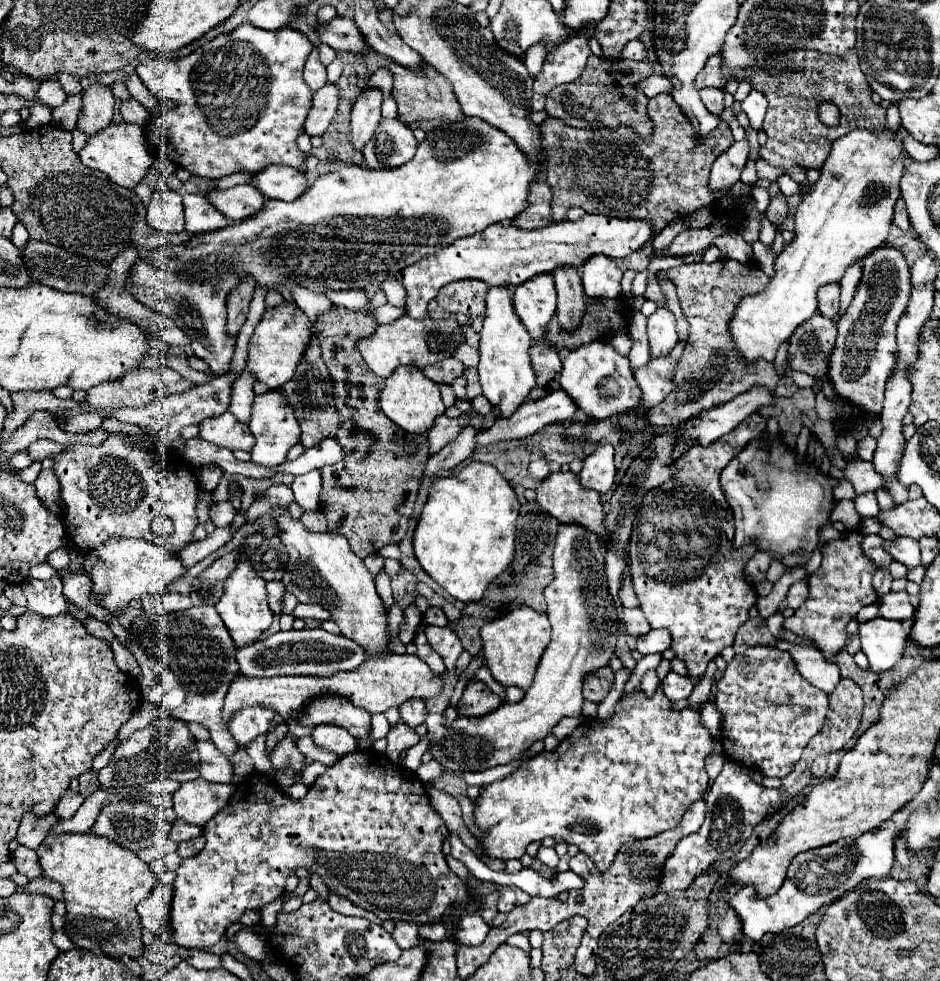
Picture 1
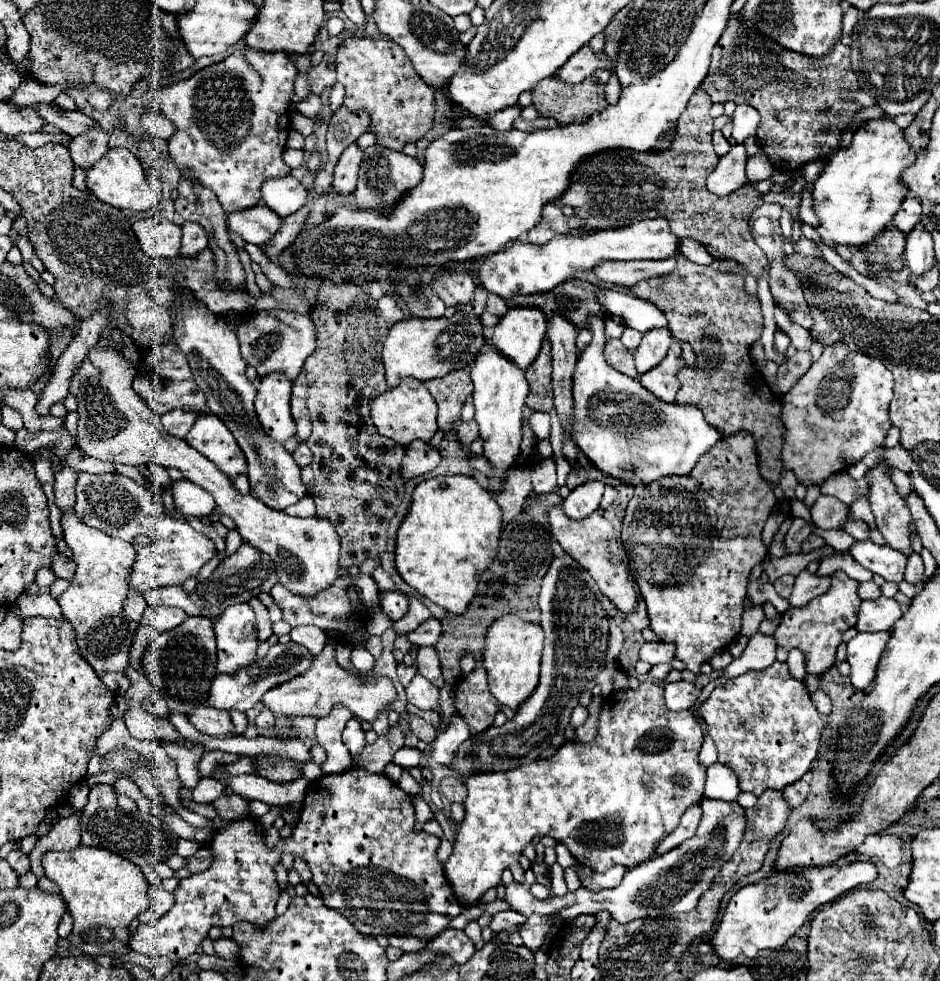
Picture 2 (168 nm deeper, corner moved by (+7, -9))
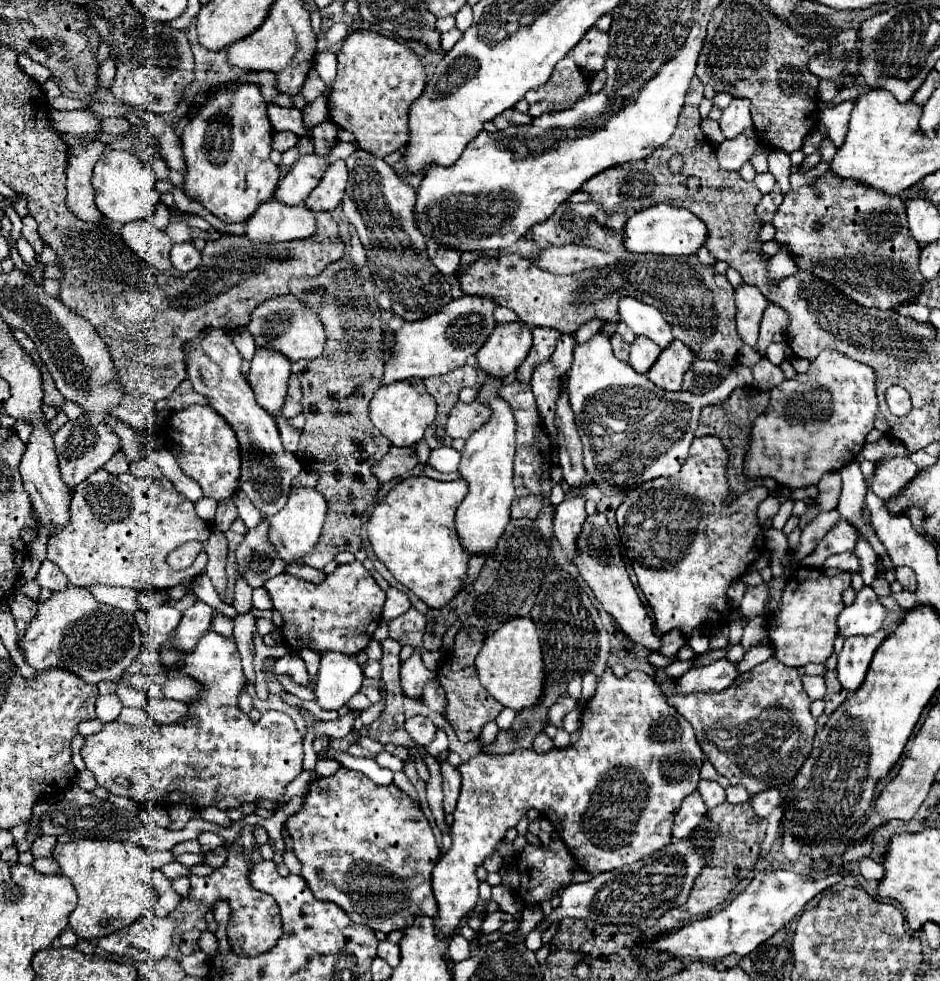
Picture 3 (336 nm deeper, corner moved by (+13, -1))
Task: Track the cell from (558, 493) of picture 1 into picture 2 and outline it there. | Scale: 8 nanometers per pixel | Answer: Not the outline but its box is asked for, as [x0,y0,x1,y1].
[549,507,637,613]

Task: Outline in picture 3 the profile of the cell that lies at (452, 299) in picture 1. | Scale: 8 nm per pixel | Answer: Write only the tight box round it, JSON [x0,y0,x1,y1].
[427,239,461,279]

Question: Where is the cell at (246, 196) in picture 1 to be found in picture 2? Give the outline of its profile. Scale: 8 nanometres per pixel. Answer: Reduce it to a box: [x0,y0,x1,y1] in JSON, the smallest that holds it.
[229,205,281,247]

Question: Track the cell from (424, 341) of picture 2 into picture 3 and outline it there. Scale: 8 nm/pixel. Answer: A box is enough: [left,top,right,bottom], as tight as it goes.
[383,295,497,383]

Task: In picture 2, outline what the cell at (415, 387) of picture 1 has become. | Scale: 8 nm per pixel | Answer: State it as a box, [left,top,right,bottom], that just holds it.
[371,379,437,445]

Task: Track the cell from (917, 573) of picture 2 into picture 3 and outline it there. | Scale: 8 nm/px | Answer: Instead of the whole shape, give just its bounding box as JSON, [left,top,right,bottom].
[895,567,917,591]

